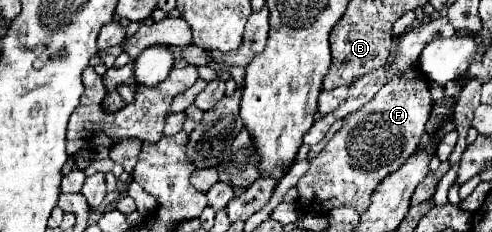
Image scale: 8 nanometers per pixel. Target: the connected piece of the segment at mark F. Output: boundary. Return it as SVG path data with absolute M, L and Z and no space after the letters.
M439 17L403 33L393 61L387 63L387 83L367 105L343 117L343 127L333 135L323 151L311 159L309 171L299 179L299 205L303 209L309 207L309 211L327 215L331 209L351 203L359 213L363 213L369 207L373 189L415 153L433 109L429 85L421 73L417 73L415 63L421 53L421 45L425 45L433 33L445 33L445 37L451 37L455 29L449 25L447 17Z

